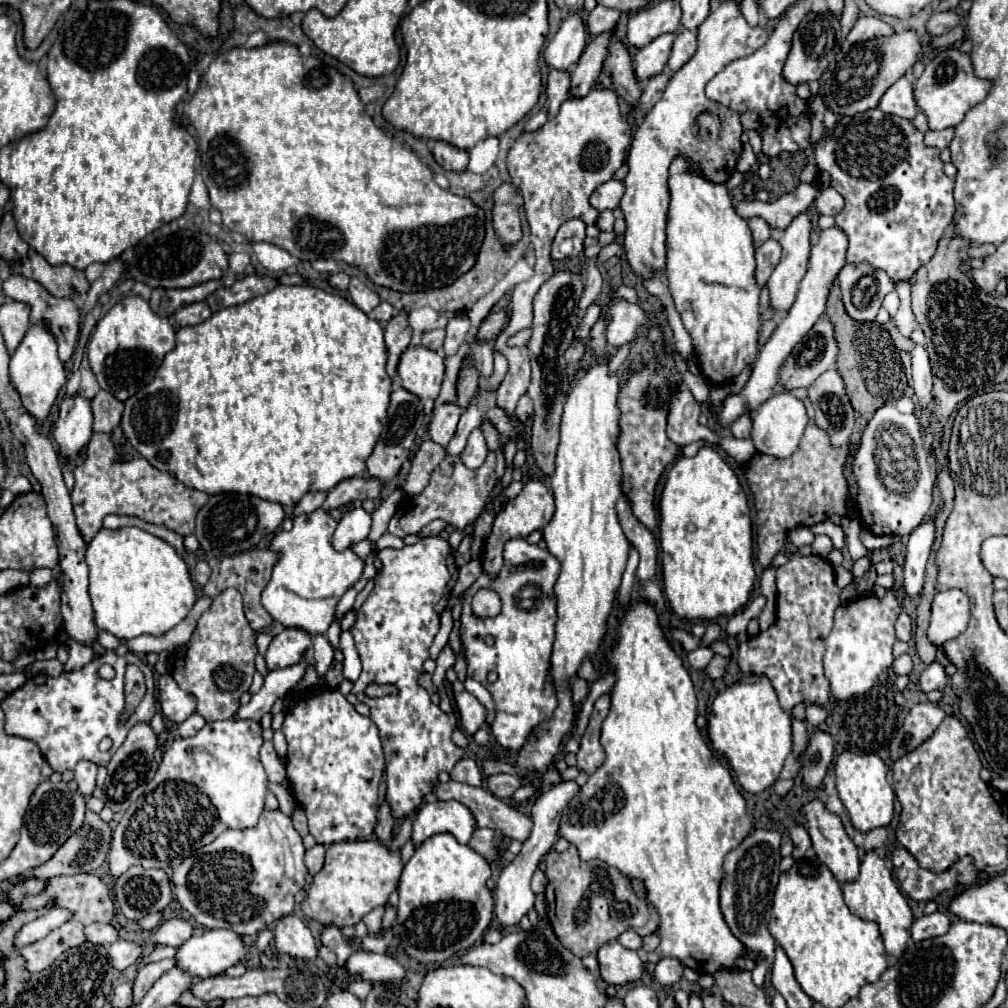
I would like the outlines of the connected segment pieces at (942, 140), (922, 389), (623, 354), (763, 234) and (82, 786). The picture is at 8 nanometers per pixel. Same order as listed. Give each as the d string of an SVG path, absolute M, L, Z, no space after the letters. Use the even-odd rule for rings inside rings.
M954 127L942 129L942 131L928 131L928 133L924 135L924 143L926 143L926 145L940 147L940 149L946 149L952 139L954 139Z
M916 345L912 351L912 379L914 379L914 393L922 407L928 405L932 393L932 371L928 353L922 345Z
M624 345L624 347L620 347L620 349L610 357L610 369L612 369L612 373L618 371L618 367L620 367L622 361L628 357L628 353L630 353L630 345Z
M752 217L748 219L748 225L752 229L752 235L754 235L754 245L760 247L766 239L770 239L770 227L768 223L762 219L762 217Z
M80 761L74 769L76 785L84 795L92 795L94 787L96 787L96 769L98 767L92 761Z

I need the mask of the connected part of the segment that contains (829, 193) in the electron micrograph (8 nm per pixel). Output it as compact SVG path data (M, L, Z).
M826 187L826 189L820 189L814 207L820 215L832 215L834 217L844 209L844 197L836 189Z

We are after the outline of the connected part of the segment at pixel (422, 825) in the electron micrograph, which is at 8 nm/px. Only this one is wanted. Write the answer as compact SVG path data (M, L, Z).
M434 801L416 813L412 841L420 845L436 833L452 833L460 844L467 845L474 831L476 819L466 805L460 801Z

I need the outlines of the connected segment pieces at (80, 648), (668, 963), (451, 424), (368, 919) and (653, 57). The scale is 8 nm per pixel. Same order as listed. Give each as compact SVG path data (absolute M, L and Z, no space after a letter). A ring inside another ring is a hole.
M66 639L66 641L68 641L68 647L70 647L70 651L68 651L70 653L70 659L64 665L66 671L82 669L86 663L90 663L90 661L94 661L98 657L90 647L84 647L84 645L80 645L80 643L72 641L72 639Z
M660 959L654 971L654 977L662 983L662 985L674 985L682 979L682 971L684 965L678 959Z
M436 403L432 409L432 415L430 415L430 429L428 429L430 439L436 441L438 445L446 447L456 433L460 413L462 411L456 403L446 403L446 405Z
M374 907L374 909L362 919L362 921L366 923L366 927L368 927L368 933L378 933L378 931L380 931L382 915L384 915L384 907Z
M664 33L660 37L656 37L650 45L642 47L634 59L634 69L636 69L636 77L638 81L646 81L650 77L654 77L656 73L662 73L666 69L666 61L670 57L670 49L672 43L676 39L676 33Z

